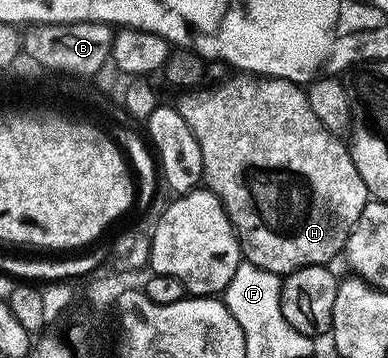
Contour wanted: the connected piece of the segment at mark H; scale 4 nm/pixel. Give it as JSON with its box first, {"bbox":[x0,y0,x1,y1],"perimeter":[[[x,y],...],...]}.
{"bbox":[175,71,371,275],"perimeter":[[[244,71],[233,76],[237,77],[229,77],[210,89],[190,88],[175,105],[199,143],[204,184],[225,208],[241,243],[244,260],[278,275],[312,265],[328,266],[329,260],[344,250],[359,215],[363,215],[363,207],[371,199],[363,175],[359,175],[349,153],[349,145],[319,123],[311,103],[307,103],[305,89],[298,82]]]}

